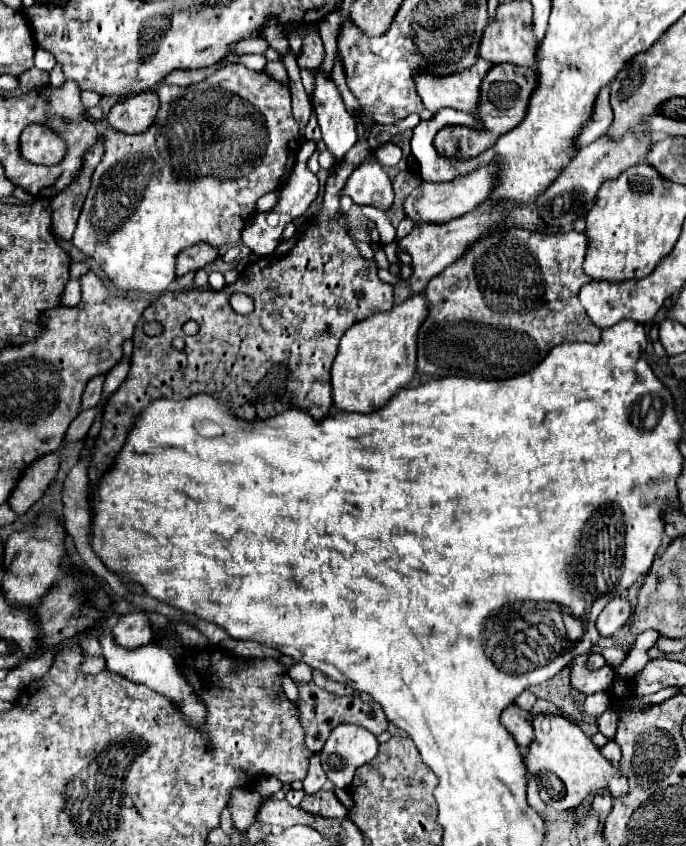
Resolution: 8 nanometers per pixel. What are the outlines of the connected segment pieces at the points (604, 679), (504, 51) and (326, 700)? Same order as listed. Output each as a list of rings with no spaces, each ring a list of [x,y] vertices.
[[[580,655],[572,661],[572,687],[584,695],[604,691],[614,680],[613,669],[606,665],[595,671],[586,669],[588,655]]]
[[[530,1],[498,5],[494,21],[482,33],[478,57],[492,61],[492,63],[514,63],[514,65],[534,67],[534,53],[536,53],[538,41],[534,41],[534,37],[530,33],[530,19],[532,19]]]
[[[314,683],[302,685],[300,689],[300,699],[298,699],[298,707],[300,707],[300,723],[306,731],[306,747],[310,749],[310,753],[318,753],[322,751],[330,731],[342,723],[352,723],[352,725],[362,725],[368,731],[372,731],[374,735],[380,735],[382,731],[388,729],[388,719],[382,711],[382,707],[374,701],[364,703],[358,695],[350,695],[350,697],[336,697],[320,687],[316,687]]]

